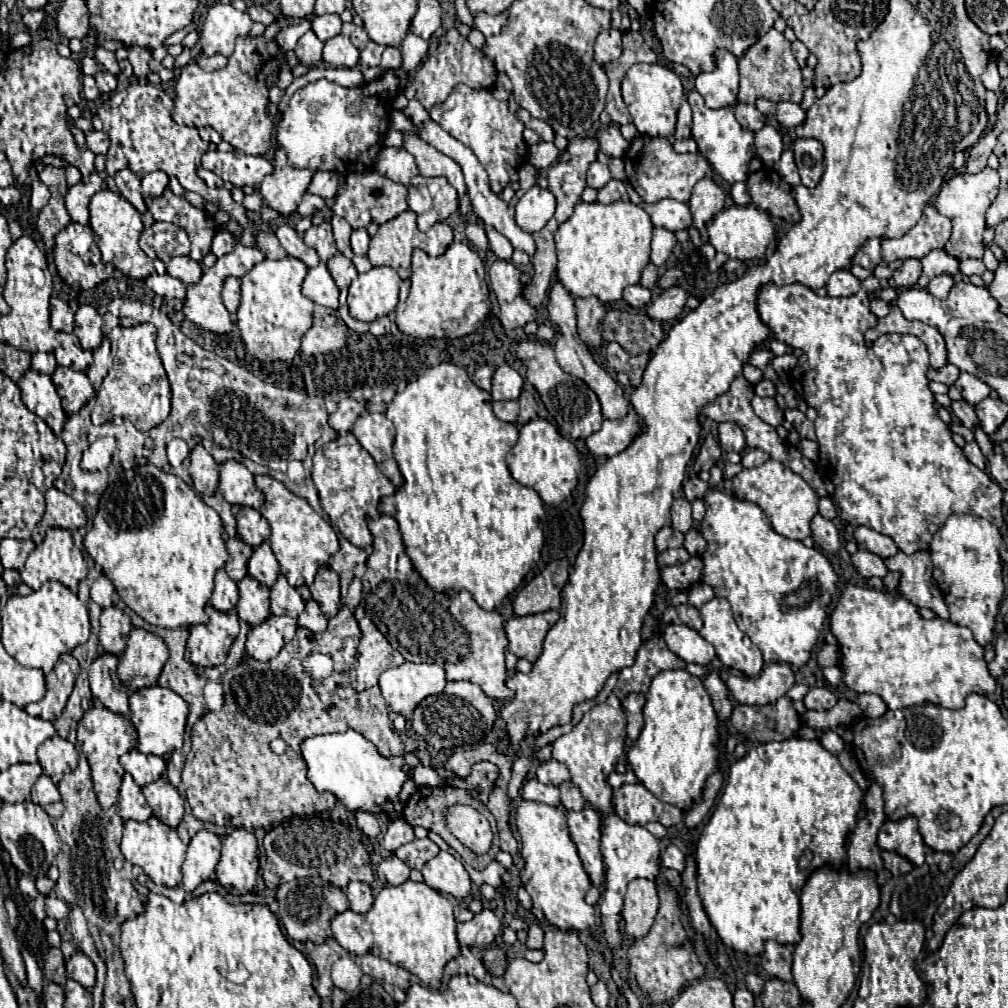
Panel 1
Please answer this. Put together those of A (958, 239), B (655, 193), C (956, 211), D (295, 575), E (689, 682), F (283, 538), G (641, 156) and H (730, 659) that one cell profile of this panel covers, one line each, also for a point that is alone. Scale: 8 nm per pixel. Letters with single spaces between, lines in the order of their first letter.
A C
B G
D F
E
H

